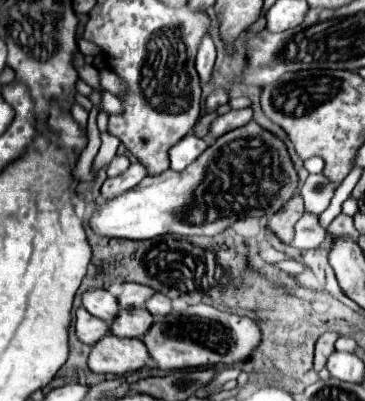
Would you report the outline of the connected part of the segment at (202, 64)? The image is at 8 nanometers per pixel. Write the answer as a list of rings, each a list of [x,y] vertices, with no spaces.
[[[206,34],[202,44],[200,44],[200,50],[198,50],[198,56],[196,56],[196,70],[198,70],[198,76],[200,76],[200,82],[206,84],[212,76],[212,66],[214,66],[214,44],[210,40],[210,36]]]

